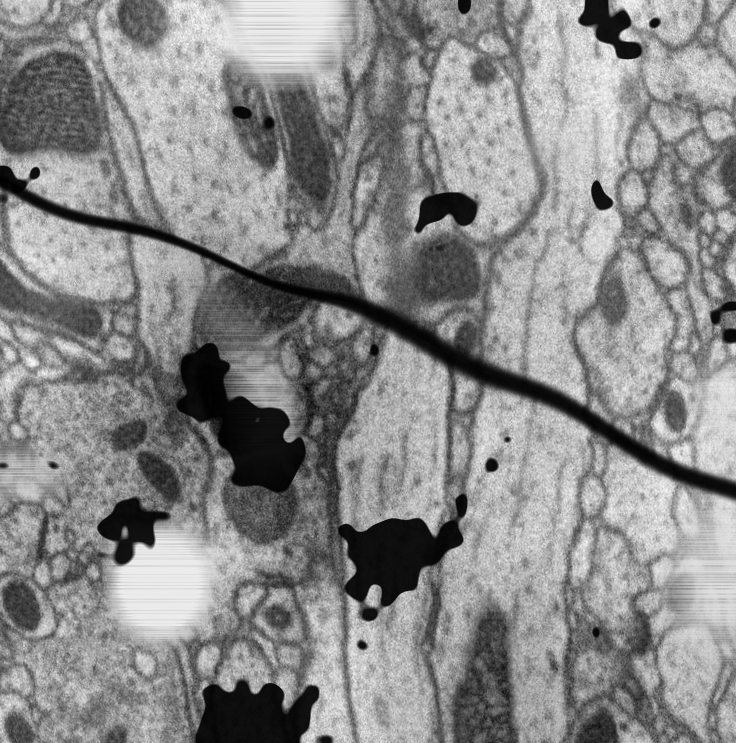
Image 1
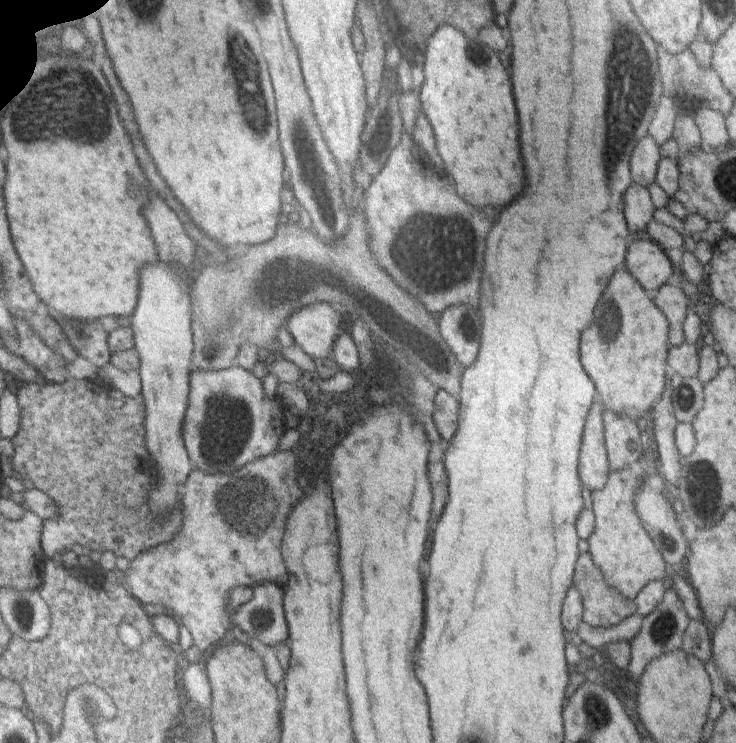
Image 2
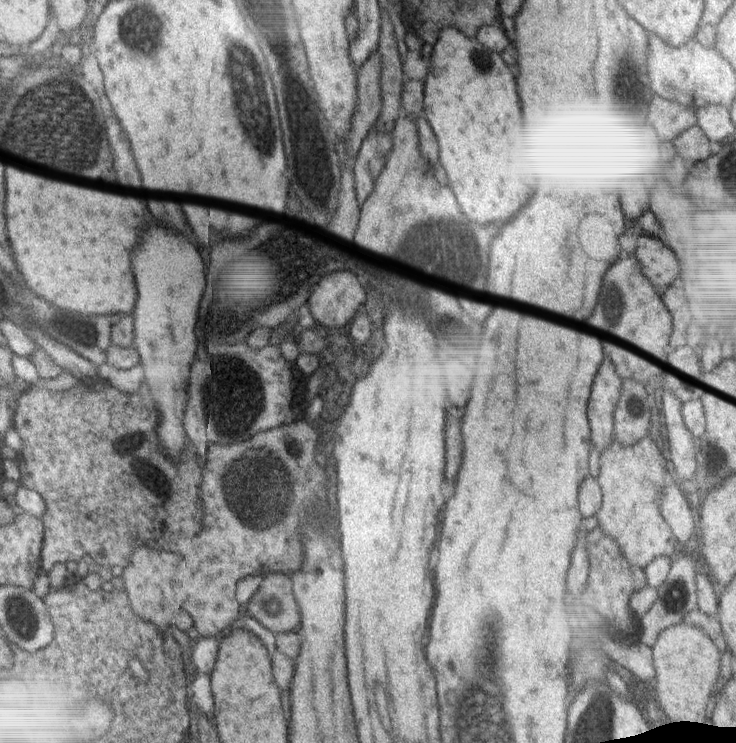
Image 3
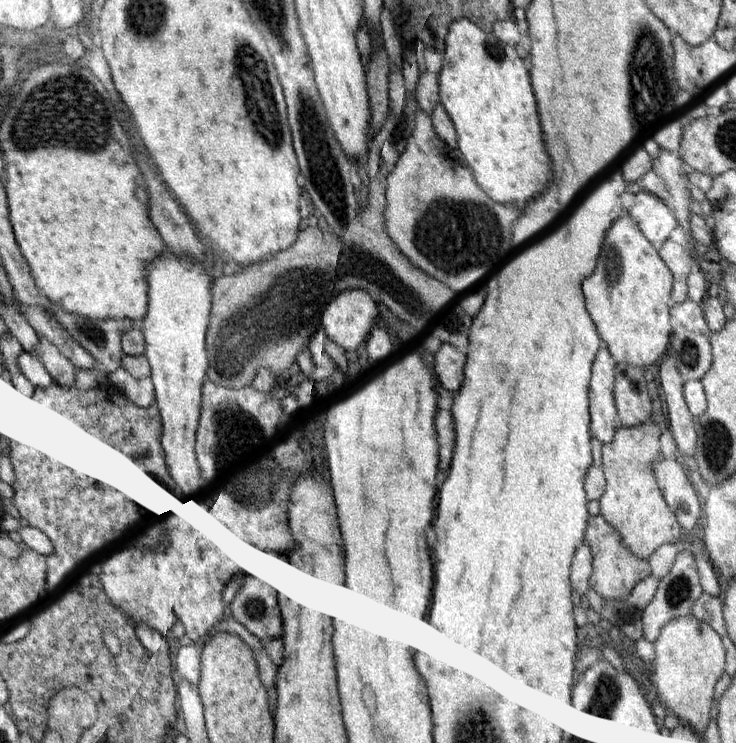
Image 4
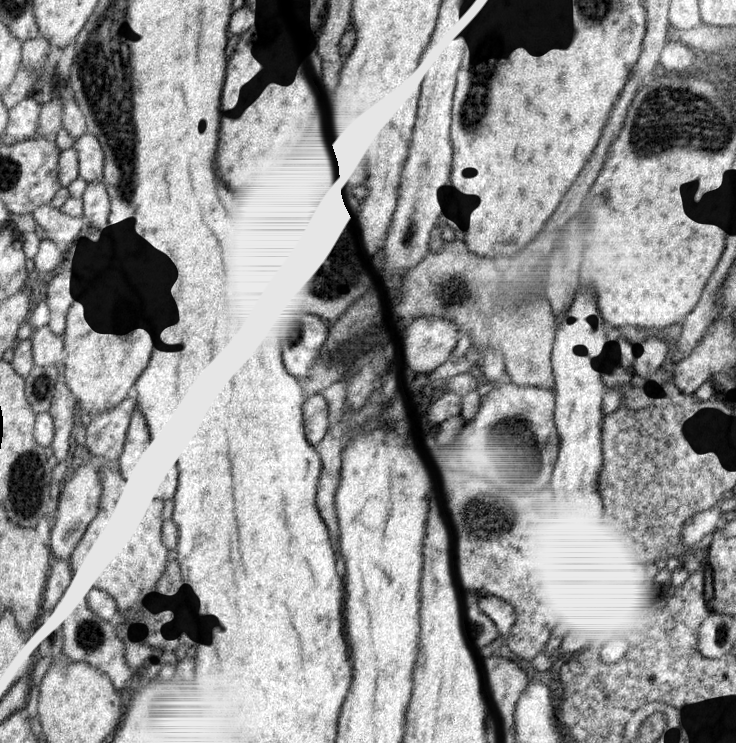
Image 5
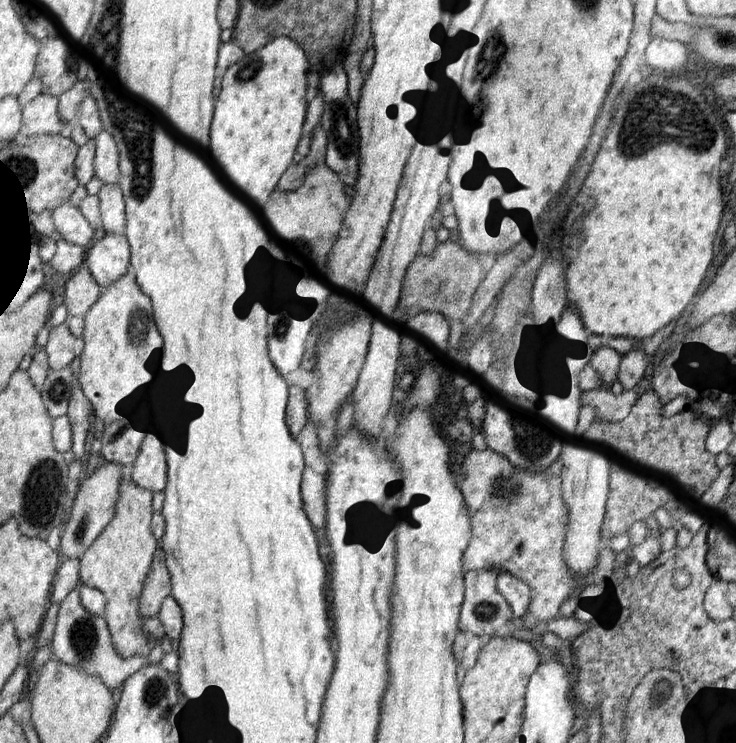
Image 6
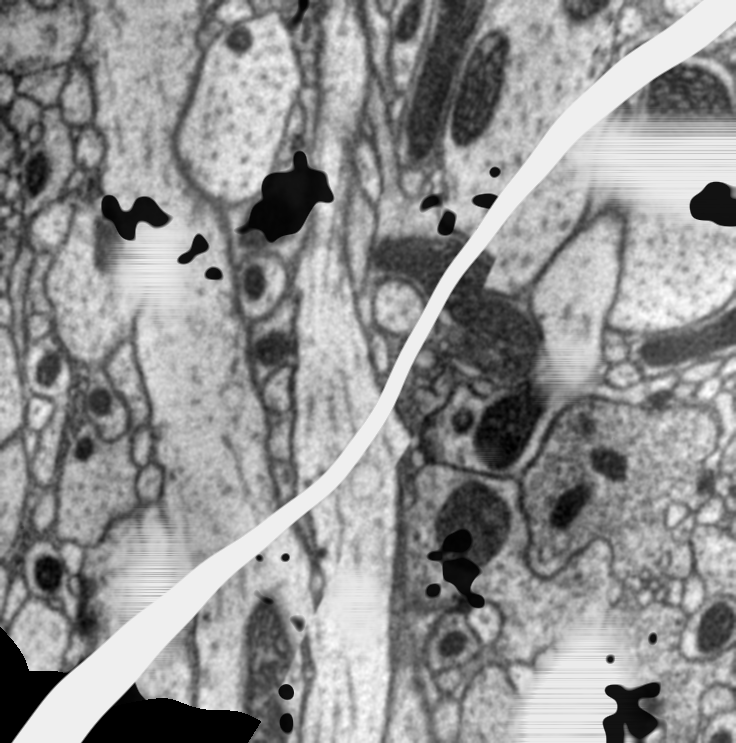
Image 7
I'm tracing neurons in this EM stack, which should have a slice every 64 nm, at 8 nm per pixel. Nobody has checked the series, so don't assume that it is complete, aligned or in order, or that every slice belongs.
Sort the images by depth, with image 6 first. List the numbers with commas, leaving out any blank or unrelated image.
6, 5, 2, 4, 3, 1, 7

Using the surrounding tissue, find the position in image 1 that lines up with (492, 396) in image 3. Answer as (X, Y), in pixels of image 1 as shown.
(495, 400)

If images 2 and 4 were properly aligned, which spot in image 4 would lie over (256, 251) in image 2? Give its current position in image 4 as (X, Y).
(271, 261)

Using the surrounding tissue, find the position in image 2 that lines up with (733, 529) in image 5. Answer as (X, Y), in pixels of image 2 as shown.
(17, 513)

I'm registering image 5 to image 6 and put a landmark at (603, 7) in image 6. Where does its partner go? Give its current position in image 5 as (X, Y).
(612, 12)

